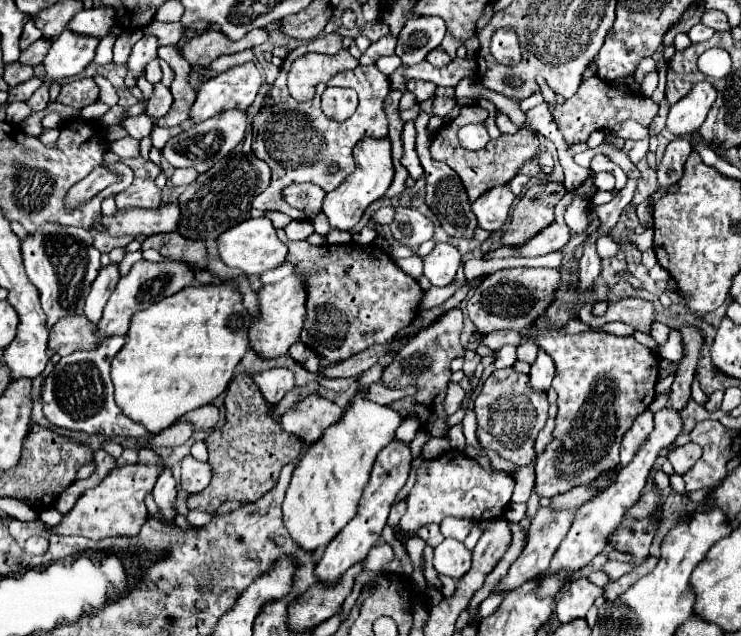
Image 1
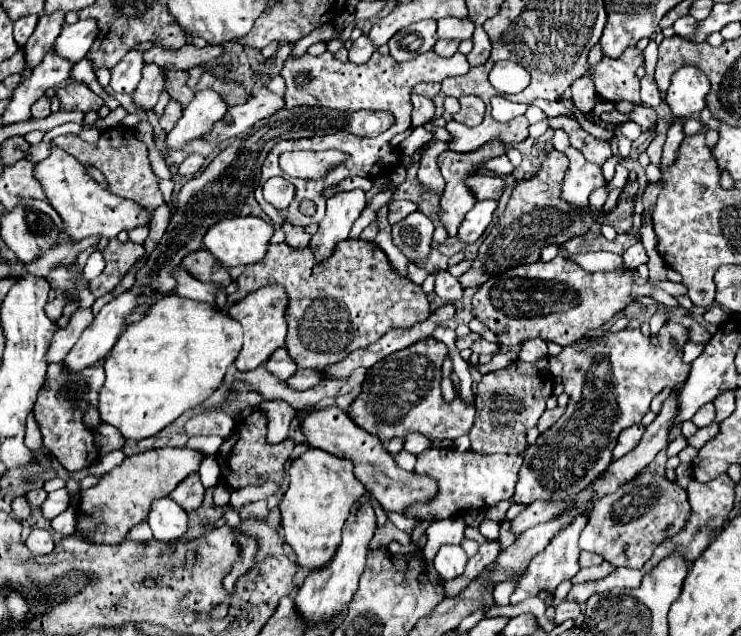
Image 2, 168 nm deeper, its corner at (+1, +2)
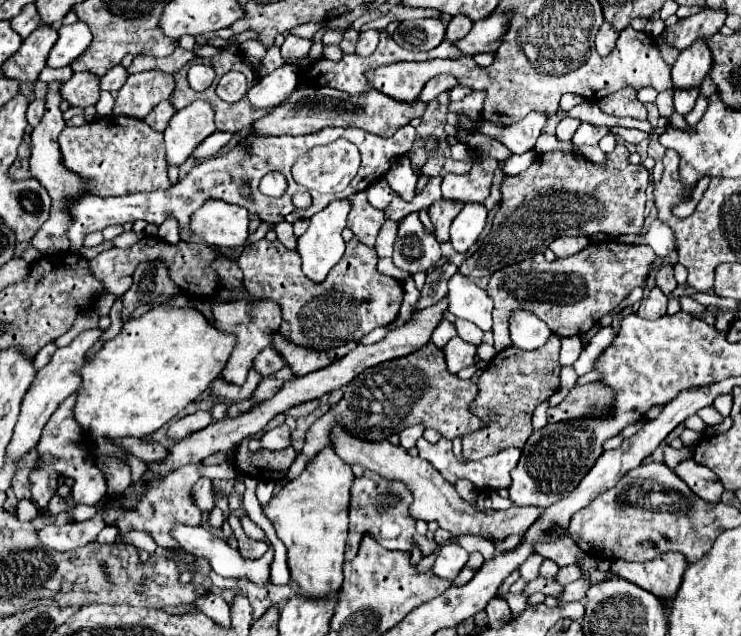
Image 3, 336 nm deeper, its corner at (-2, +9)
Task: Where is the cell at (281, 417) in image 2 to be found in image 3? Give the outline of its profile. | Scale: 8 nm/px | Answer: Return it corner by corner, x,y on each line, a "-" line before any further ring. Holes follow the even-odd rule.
287,424
269,430
269,432
261,438
261,446
263,446
263,448
269,448
269,450
283,450
283,448
291,446
291,432
289,432

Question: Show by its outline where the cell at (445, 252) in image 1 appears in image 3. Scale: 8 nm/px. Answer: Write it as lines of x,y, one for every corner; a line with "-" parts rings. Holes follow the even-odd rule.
455,274
449,280
449,312
457,318
469,320
481,330
491,330
493,302
489,294
473,284
467,276

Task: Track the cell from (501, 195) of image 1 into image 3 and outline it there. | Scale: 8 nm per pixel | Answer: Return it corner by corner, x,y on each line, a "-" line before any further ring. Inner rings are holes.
465,204
451,224
451,244
455,252
467,252
485,228
487,210
483,204

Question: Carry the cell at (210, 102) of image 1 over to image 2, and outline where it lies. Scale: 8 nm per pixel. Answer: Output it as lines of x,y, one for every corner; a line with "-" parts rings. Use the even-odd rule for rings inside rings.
214,89
198,91
192,99
192,103
182,111
180,121
176,127
168,133
168,147
180,149
184,143
192,139
200,139
210,131
210,127
224,117
228,111
228,103
224,97

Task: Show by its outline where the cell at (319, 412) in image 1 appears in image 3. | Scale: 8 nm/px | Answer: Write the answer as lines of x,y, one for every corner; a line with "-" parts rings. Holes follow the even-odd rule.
339,426
333,430
331,440
333,440
333,448
335,448
337,456
343,458
347,464
361,464
365,470
373,470
387,480
403,480
411,488
413,498
415,498
409,508
411,516
415,520
425,520
425,522
435,520
439,524
439,528
451,532
453,536
473,534
473,536
481,536
485,540
501,542
511,534
527,532
531,528
531,524
539,518
539,508
533,508
533,506
527,506
527,508
511,506
505,512
493,512
493,514
477,512
471,504
467,504
459,498
453,484
449,484
427,460
423,460
419,456
411,456
405,448
393,446
387,440
383,440
383,442
359,440
359,438
353,438
349,432
345,432

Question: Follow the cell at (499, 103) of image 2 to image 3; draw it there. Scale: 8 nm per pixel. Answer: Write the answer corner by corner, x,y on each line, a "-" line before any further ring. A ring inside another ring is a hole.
531,112
525,118
513,126
495,126
491,122
477,122
477,130
481,134
493,136
499,142
503,142
513,154
523,154
527,150
535,148
535,140
543,130
545,124
545,114

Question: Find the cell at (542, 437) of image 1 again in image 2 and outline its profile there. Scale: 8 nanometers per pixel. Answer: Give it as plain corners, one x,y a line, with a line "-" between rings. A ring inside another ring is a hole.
556,407
556,409
548,409
548,411
544,411
542,417
540,417
540,421
538,421
538,425
536,425
538,431
544,433
544,431
546,431
546,429
548,429
548,427
550,427
550,425
552,425
562,413
564,413
562,407

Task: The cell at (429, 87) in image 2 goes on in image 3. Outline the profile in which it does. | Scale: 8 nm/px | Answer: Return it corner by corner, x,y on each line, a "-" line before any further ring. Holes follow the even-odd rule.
449,74
435,76
435,78
431,78
431,82
427,82
427,84
425,84
425,88
423,88
423,92
421,92
419,100
421,100
421,102
431,102
431,100
435,100
441,92
451,90
455,84
457,84
457,82
455,82
455,78
451,78

